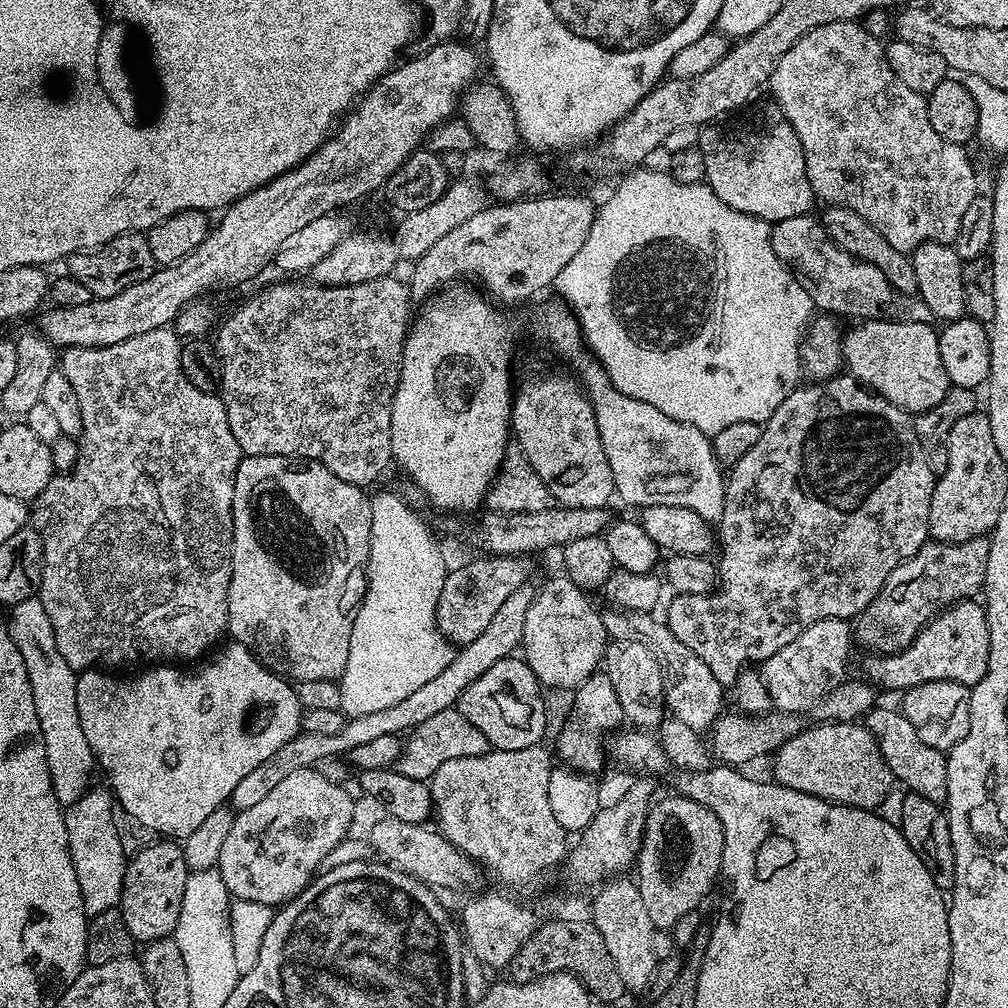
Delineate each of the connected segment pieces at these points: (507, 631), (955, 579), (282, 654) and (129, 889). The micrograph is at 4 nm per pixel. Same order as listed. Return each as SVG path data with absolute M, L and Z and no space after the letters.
M527 583L514 590L514 594L510 594L510 598L506 598L506 603L496 611L490 626L486 626L486 630L482 630L482 634L478 634L474 642L463 645L450 662L450 666L442 670L442 674L437 674L419 690L414 690L414 694L402 698L402 702L389 706L386 710L378 710L375 714L362 714L345 719L338 734L310 734L301 731L299 736L290 738L286 746L282 746L277 753L270 754L266 762L261 762L256 769L250 770L250 774L246 774L246 778L242 778L238 786L234 786L230 797L231 807L236 812L246 810L256 805L260 799L266 798L266 794L270 794L270 790L274 790L274 786L278 786L278 782L282 782L286 774L294 774L294 770L320 766L323 760L328 760L331 756L340 756L343 752L344 755L350 754L354 746L366 746L370 742L375 742L377 738L384 737L385 734L391 736L407 734L412 729L422 726L426 718L434 718L434 714L442 714L442 710L455 706L460 700L460 692L466 690L470 682L482 678L482 674L486 674L486 670L490 670L494 662L502 662L523 645L526 610L530 610L530 602L534 595L532 587L531 583Z
M988 536L957 544L944 544L940 540L923 544L915 555L891 571L866 610L857 616L853 627L855 643L875 655L901 652L937 612L944 612L960 600L973 599L983 589L989 554Z
M244 456L236 471L227 635L252 649L264 667L289 681L339 681L346 670L350 630L368 588L372 502L364 492L359 484L342 482L317 460Z
M172 838L157 839L127 861L118 910L133 941L145 945L175 933L189 871L183 847Z

